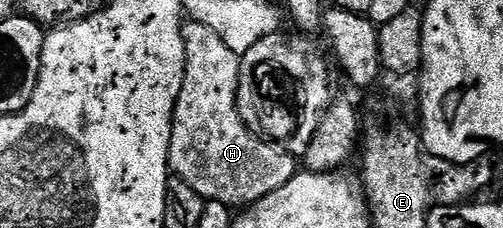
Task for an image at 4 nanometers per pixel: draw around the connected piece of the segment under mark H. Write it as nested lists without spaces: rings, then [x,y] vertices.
[[[191,20],[184,22],[182,40],[186,48],[186,72],[182,80],[182,92],[178,96],[172,117],[169,171],[186,184],[190,184],[190,188],[194,188],[198,196],[209,202],[226,204],[233,208],[247,208],[252,203],[270,196],[270,192],[278,192],[278,188],[282,188],[298,173],[297,155],[291,149],[269,142],[259,134],[252,134],[250,128],[246,128],[238,112],[241,55],[230,52],[230,47],[222,41],[222,36],[206,28],[206,24],[198,24]]]

